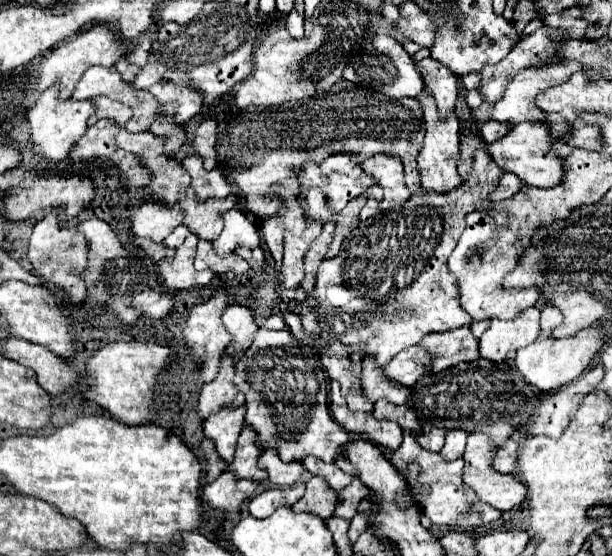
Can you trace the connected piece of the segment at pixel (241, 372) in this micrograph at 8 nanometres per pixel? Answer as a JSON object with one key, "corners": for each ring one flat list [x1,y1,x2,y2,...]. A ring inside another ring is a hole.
{"corners":[[259,328,249,350,235,364,235,386,245,394,245,426,253,428,257,434,257,448,277,450,283,462,301,462,305,456,313,454,327,464,333,464,335,458,345,450,349,442,349,432,345,432,329,412,329,378,321,366,319,352,315,346,305,346,297,342,289,330,269,330]]}

